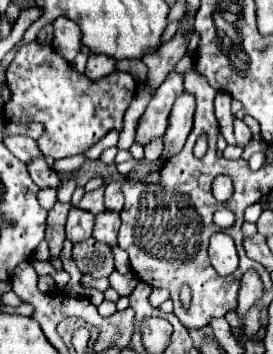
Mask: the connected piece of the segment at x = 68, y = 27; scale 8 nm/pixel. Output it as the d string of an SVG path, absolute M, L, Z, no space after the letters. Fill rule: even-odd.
M59 16L53 22L53 48L65 60L73 60L81 52L81 48L83 48L81 38L83 36L81 36L81 28L77 22L73 22L65 16Z

